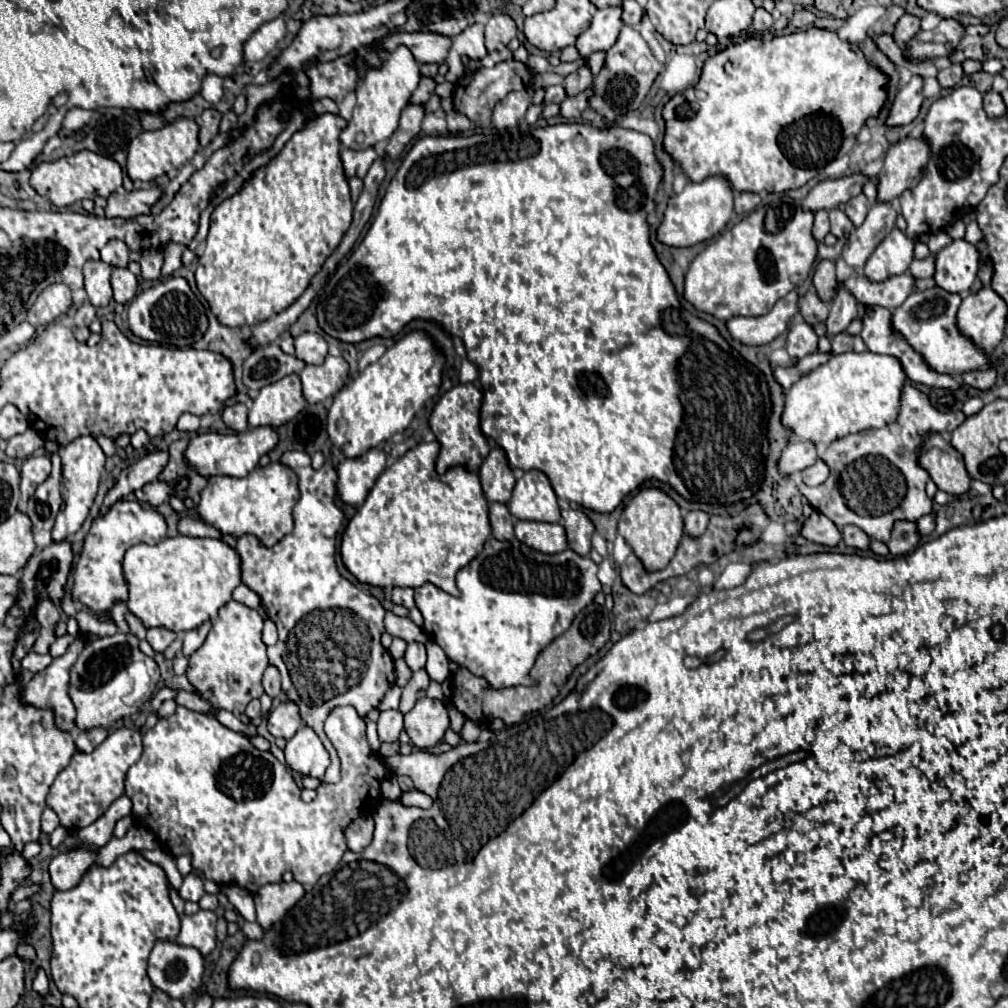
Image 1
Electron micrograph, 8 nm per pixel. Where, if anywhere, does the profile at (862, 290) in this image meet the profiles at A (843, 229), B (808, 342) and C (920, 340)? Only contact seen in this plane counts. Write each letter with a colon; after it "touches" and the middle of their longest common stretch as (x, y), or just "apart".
A: apart
B: apart
C: touches (902, 302)

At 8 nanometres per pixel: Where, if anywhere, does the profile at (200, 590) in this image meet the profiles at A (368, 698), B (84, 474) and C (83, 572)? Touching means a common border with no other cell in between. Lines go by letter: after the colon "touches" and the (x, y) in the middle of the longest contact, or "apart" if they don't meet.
A: touches (240, 565)
B: apart
C: touches (123, 559)

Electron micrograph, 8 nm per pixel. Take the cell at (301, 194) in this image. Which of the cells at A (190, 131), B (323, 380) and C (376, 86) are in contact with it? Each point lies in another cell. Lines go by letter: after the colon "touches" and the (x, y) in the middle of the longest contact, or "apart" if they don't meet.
A: apart
B: apart
C: touches (340, 134)

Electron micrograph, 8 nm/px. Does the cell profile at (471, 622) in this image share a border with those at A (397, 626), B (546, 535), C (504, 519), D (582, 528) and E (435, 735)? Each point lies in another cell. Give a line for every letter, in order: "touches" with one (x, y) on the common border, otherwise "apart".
A: touches (424, 633)
B: touches (537, 549)
C: touches (501, 539)
D: touches (576, 552)
E: apart

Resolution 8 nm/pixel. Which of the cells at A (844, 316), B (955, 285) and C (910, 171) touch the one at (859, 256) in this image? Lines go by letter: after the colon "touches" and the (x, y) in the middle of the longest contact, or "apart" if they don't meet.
A: apart
B: apart
C: touches (884, 201)

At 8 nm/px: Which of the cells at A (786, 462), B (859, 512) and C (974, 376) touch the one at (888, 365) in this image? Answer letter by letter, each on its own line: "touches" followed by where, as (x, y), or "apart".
A: touches (806, 440)
B: touches (873, 427)
C: apart

